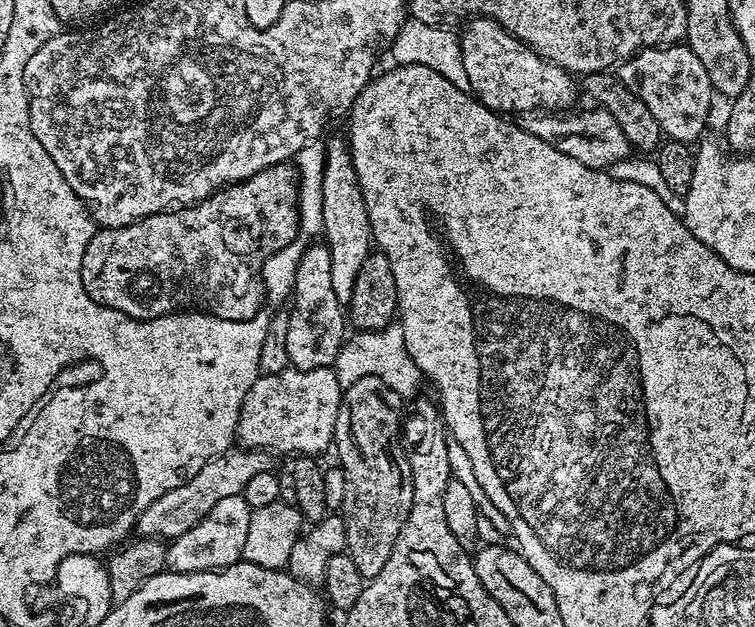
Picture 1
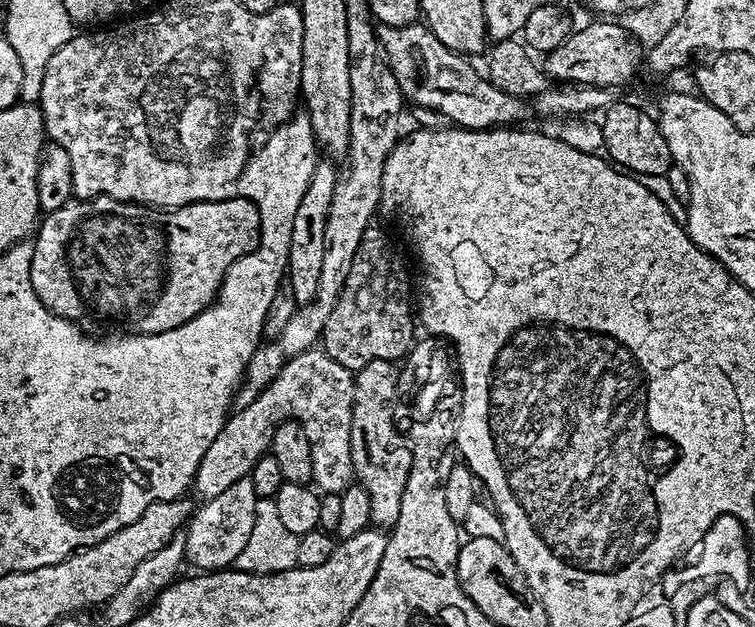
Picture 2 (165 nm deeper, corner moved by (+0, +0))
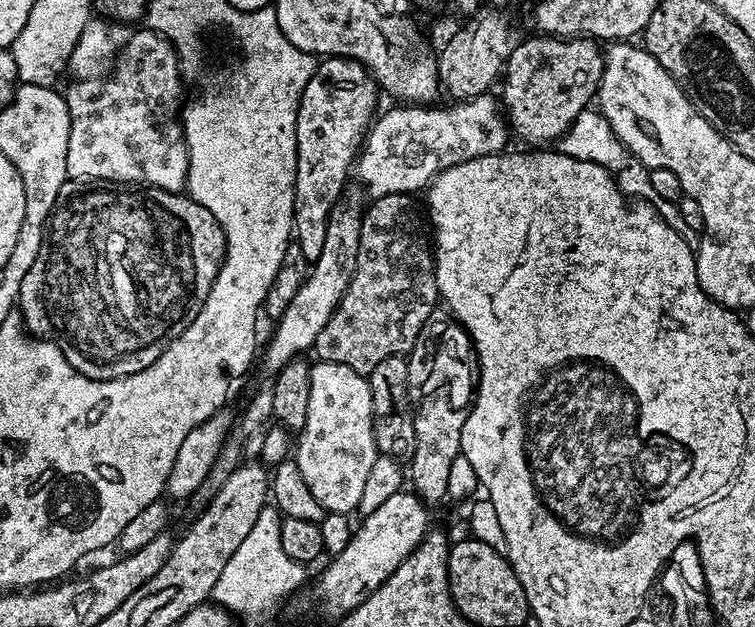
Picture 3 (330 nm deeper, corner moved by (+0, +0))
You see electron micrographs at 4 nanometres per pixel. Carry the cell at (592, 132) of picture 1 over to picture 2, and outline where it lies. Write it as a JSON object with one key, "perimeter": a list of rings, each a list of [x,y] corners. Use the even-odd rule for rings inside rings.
{"perimeter":[[[423,23],[408,24],[405,28],[379,29],[380,45],[388,59],[388,65],[398,78],[400,93],[409,105],[441,112],[445,121],[457,128],[494,128],[516,126],[528,116],[530,104],[527,99],[508,94],[491,83],[483,71],[471,64],[467,55],[450,50],[434,38]]]}

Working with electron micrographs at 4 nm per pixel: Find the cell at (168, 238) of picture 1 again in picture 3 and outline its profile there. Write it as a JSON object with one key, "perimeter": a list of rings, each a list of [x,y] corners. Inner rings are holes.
{"perimeter":[[[82,180],[64,181],[62,190],[58,190],[58,198],[54,202],[54,210],[48,215],[44,230],[44,240],[48,243],[48,332],[53,344],[57,344],[62,354],[86,378],[95,380],[113,380],[119,376],[138,374],[138,370],[146,370],[168,349],[168,343],[177,340],[194,322],[194,318],[202,310],[206,298],[212,289],[212,283],[220,273],[224,262],[226,238],[219,222],[206,210],[206,206],[198,206],[187,195],[167,192],[161,188],[147,186],[121,186],[116,182],[85,182]]]}

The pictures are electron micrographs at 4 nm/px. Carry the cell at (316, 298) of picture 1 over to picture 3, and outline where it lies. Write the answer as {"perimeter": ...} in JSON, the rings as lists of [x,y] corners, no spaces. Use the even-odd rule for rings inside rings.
{"perimeter":[[[330,56],[319,61],[316,73],[306,82],[298,106],[296,123],[296,181],[292,207],[294,242],[302,248],[309,262],[322,254],[326,226],[332,211],[341,203],[348,171],[353,171],[366,131],[377,115],[378,85],[371,72],[357,60]]]}

